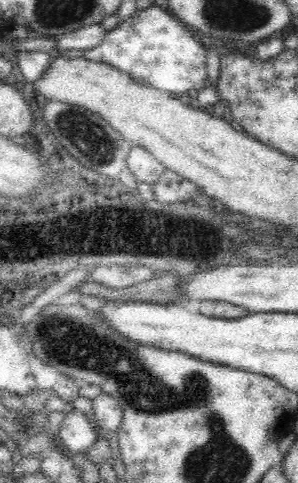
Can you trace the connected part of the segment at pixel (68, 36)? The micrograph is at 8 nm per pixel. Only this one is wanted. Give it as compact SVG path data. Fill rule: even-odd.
M88 24L67 32L66 34L54 36L56 48L60 52L68 52L70 50L90 50L98 46L104 40L107 30L98 24Z

